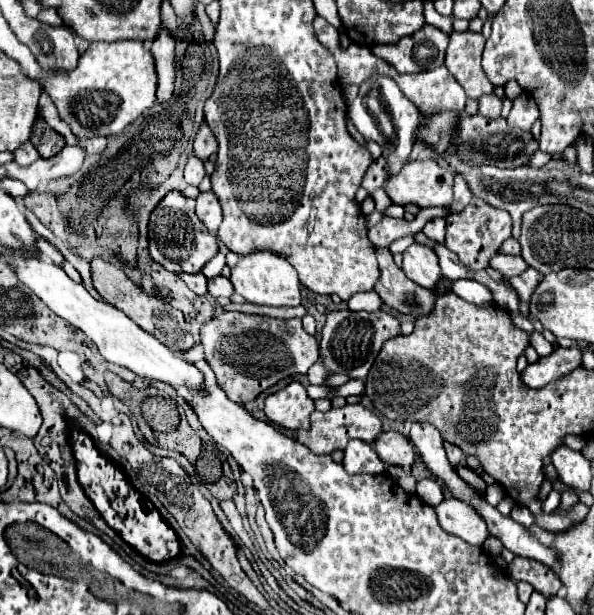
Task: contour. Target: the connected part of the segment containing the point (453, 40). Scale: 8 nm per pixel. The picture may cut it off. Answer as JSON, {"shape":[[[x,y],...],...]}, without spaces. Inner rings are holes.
{"shape":[[[472,30],[452,32],[446,50],[444,65],[466,90],[466,96],[472,99],[494,92],[480,64],[484,42],[484,36]]]}

